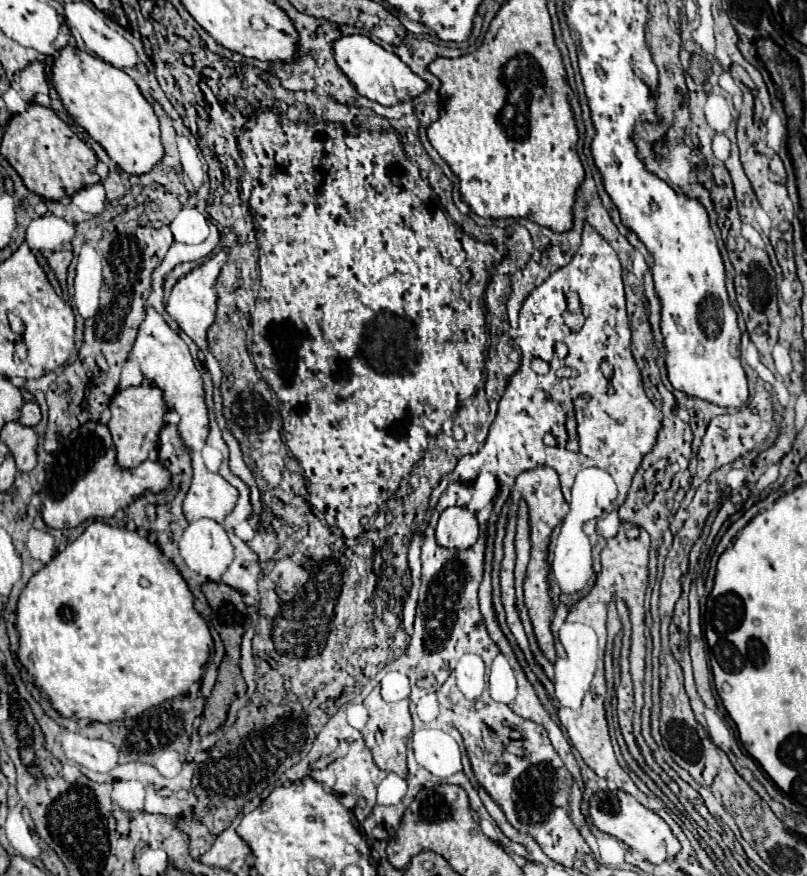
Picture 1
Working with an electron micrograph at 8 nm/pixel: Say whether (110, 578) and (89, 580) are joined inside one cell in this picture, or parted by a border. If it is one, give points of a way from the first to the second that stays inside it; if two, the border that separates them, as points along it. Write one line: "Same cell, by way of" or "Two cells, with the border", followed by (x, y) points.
Same cell, by way of (99, 581)

